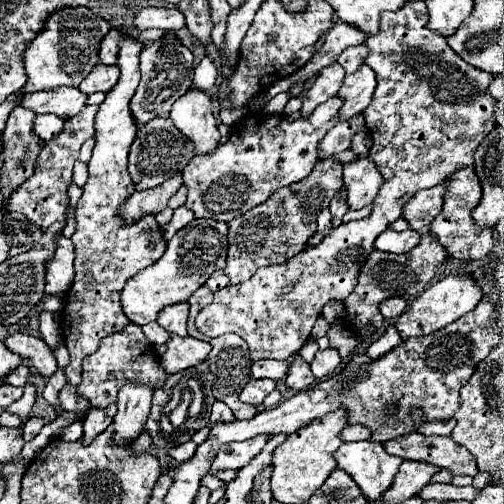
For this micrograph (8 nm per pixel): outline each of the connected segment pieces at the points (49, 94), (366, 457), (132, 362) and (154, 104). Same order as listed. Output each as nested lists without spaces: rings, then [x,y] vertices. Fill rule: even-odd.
[[[66,88],[60,90],[40,90],[24,96],[22,106],[32,110],[34,114],[56,114],[60,118],[72,118],[74,114],[80,114],[86,106],[88,94],[84,94],[78,88]]]
[[[372,440],[344,442],[334,458],[338,468],[344,468],[356,480],[368,500],[376,500],[388,490],[403,462],[400,457],[390,456],[380,442]]]
[[[128,324],[122,332],[110,334],[100,342],[100,348],[82,360],[82,382],[76,386],[78,394],[84,396],[92,406],[106,408],[108,404],[116,402],[118,390],[124,382],[144,382],[158,388],[164,382],[164,368],[156,360],[156,352],[152,344],[146,340],[144,332],[136,324]]]
[[[174,32],[164,34],[164,38],[144,46],[140,54],[140,72],[142,80],[138,84],[138,90],[130,102],[130,110],[136,118],[136,124],[146,124],[156,116],[168,114],[170,106],[190,90],[192,86],[192,68],[194,68],[194,56],[192,52],[176,38]]]

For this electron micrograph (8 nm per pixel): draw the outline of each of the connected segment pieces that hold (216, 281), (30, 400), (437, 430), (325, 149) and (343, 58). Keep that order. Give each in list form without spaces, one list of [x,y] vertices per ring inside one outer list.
[[[216,270],[216,272],[206,280],[206,286],[208,286],[212,292],[216,292],[216,290],[228,286],[228,276],[226,276],[222,270]]]
[[[26,386],[24,390],[26,390],[26,392],[24,392],[24,396],[22,396],[18,402],[14,402],[12,406],[8,406],[8,408],[6,408],[8,412],[12,412],[12,414],[18,414],[18,416],[22,418],[22,423],[17,428],[21,431],[23,430],[25,423],[30,418],[30,410],[32,410],[32,406],[34,406],[34,400],[36,400],[36,390],[34,390],[34,386]]]
[[[440,420],[440,422],[420,422],[420,432],[426,436],[450,436],[456,420]]]
[[[356,114],[356,118],[350,118],[348,122],[338,122],[320,142],[320,158],[326,158],[330,154],[338,154],[346,148],[350,148],[350,142],[356,132],[360,132],[364,126],[364,116]]]
[[[360,44],[360,46],[344,50],[338,58],[338,64],[346,70],[346,74],[352,74],[352,70],[358,70],[358,66],[364,64],[366,56],[368,56],[368,48],[364,44]]]

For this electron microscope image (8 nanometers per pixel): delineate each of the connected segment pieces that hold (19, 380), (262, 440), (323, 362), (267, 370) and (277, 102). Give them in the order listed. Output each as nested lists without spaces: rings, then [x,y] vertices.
[[[18,366],[8,378],[6,378],[8,384],[12,386],[26,386],[26,382],[36,382],[36,376],[30,372],[28,366]]]
[[[256,436],[252,440],[244,440],[244,442],[230,442],[228,446],[222,446],[220,452],[216,454],[208,474],[216,474],[220,470],[226,470],[226,468],[242,468],[244,464],[248,464],[248,460],[252,456],[256,456],[262,446],[266,444],[268,436]]]
[[[326,348],[326,350],[318,350],[314,360],[312,360],[312,374],[316,374],[316,378],[324,378],[330,372],[334,372],[334,368],[340,364],[340,354],[336,348]]]
[[[258,360],[252,364],[252,376],[254,378],[280,380],[280,378],[284,378],[286,370],[288,370],[286,360]]]
[[[286,92],[279,93],[275,97],[269,100],[269,102],[264,106],[264,111],[268,114],[282,114],[288,102],[288,94]]]

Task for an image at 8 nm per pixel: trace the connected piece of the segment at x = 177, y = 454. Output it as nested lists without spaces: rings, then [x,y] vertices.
[[[188,440],[188,442],[180,444],[180,446],[174,446],[174,448],[170,448],[170,450],[168,450],[168,456],[172,456],[176,462],[184,462],[184,460],[192,458],[194,450],[196,450],[196,444],[194,444],[192,440]]]

